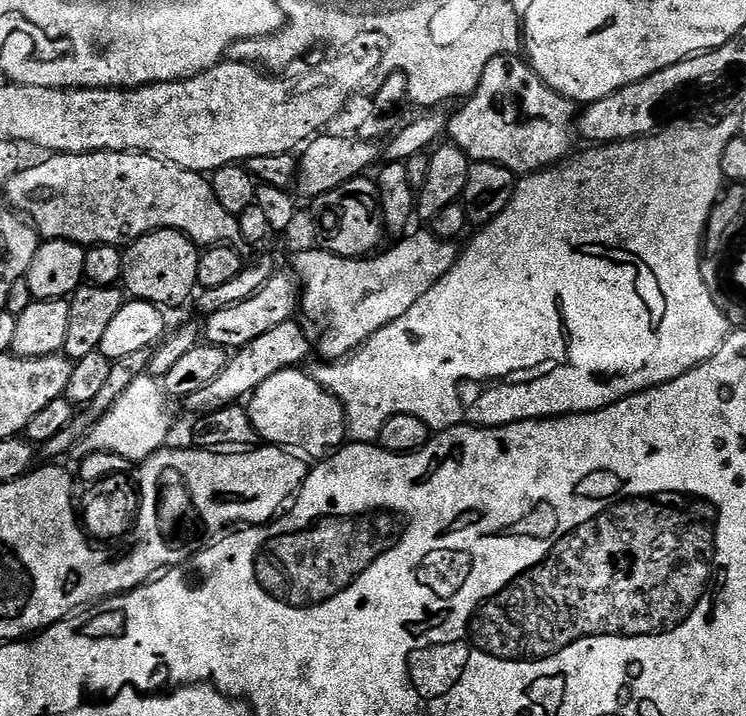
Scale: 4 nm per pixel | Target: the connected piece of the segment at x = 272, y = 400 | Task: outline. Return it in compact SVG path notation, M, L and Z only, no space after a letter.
M299 367L287 368L266 378L249 397L246 407L254 428L265 443L321 460L342 448L347 441L345 410L313 375L302 371Z

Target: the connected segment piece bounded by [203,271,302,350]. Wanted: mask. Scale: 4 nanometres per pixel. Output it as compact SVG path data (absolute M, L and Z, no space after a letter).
M277 271L266 286L262 286L258 294L246 298L246 302L234 302L234 306L226 306L226 310L207 313L203 339L215 348L239 350L254 342L254 338L274 330L274 326L282 326L282 322L293 319L302 300L302 285L291 271L288 272Z

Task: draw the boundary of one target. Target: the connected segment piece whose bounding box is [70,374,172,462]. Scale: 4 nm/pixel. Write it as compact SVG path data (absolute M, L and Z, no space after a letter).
M147 374L140 376L134 382L130 382L130 386L126 386L126 394L122 394L122 398L118 398L114 402L114 406L110 406L108 413L99 417L89 427L87 433L76 441L76 445L72 447L70 453L71 459L74 458L74 461L80 462L91 452L112 452L131 462L147 460L149 456L153 456L155 452L160 451L169 443L168 431L172 428L172 420L168 417L167 402L169 403L163 387L153 377Z

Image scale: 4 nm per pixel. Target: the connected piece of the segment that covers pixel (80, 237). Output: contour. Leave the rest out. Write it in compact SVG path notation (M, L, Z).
M83 152L77 156L67 154L52 154L41 164L36 164L33 168L21 167L19 172L15 172L10 178L10 182L2 189L7 203L21 217L27 218L32 227L44 240L73 240L75 244L91 246L93 244L115 244L117 246L127 245L129 242L145 236L148 232L156 232L160 228L173 228L184 235L189 236L197 246L232 246L240 240L240 222L235 216L231 216L226 209L214 198L214 190L211 183L201 173L191 172L185 168L179 168L176 164L170 164L166 160L161 160L159 156L149 156L147 154L137 154L134 152Z

